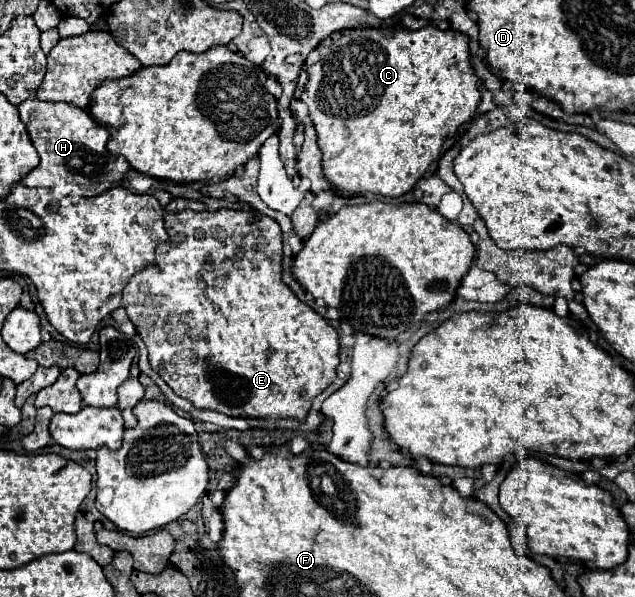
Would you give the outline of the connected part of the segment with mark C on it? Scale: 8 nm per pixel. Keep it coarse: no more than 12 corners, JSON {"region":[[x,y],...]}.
{"region":[[347,29],[301,101],[335,189],[399,197],[477,115],[469,37]]}

